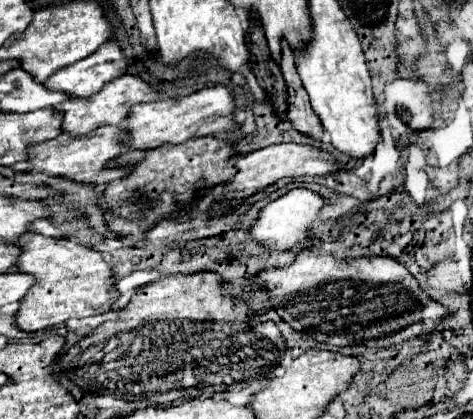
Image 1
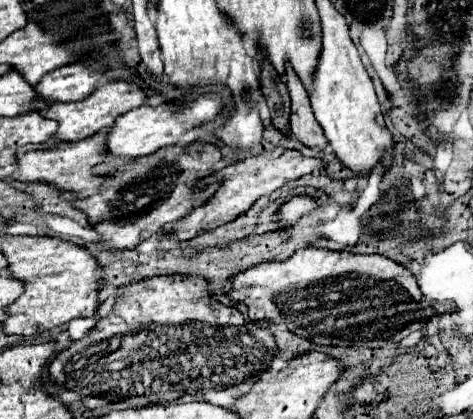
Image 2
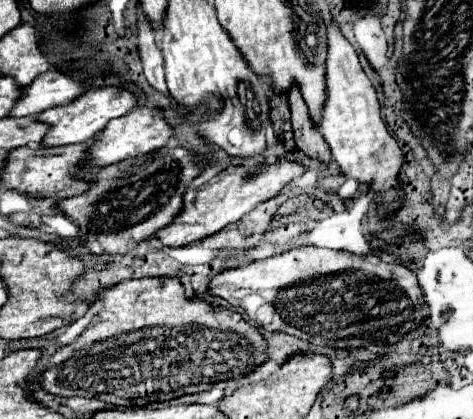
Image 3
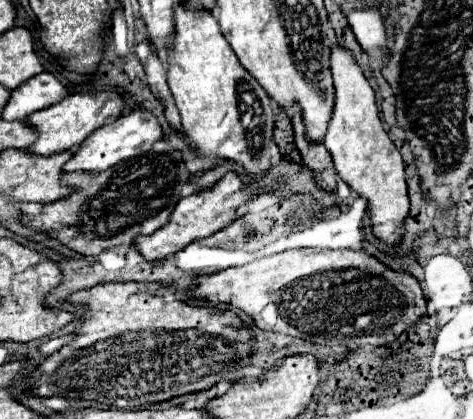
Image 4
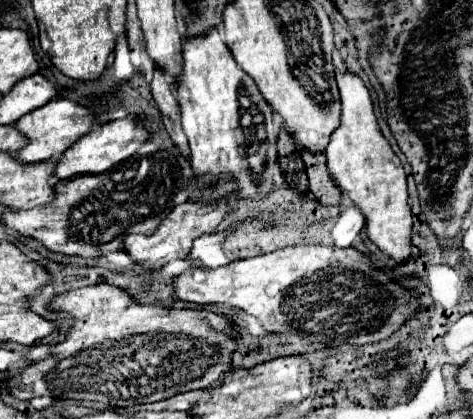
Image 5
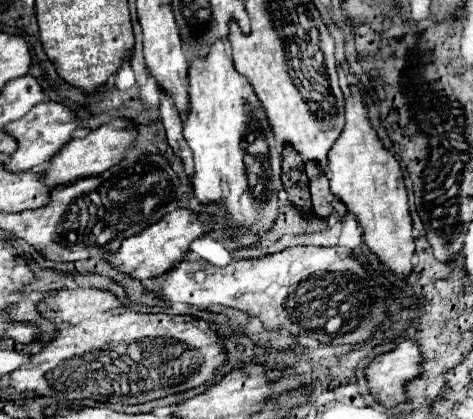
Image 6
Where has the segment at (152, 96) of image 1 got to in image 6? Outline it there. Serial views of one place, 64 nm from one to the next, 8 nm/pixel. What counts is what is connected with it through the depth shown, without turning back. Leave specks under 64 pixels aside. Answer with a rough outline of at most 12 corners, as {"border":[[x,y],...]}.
{"border":[[36,104],[2,130],[10,172],[42,168],[78,126],[68,106]]}

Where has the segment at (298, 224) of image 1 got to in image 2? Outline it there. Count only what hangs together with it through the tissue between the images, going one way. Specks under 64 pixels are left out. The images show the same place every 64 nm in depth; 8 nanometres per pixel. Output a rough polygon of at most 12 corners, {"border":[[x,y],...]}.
{"border":[[296,196],[282,206],[276,224],[288,226],[316,208],[310,196]]}

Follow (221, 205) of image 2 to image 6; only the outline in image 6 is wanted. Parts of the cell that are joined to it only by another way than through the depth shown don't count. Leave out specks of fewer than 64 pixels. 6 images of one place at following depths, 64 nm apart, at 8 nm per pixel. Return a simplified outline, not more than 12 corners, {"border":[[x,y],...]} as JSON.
{"border":[[178,208],[126,238],[108,264],[146,280],[212,224]]}

